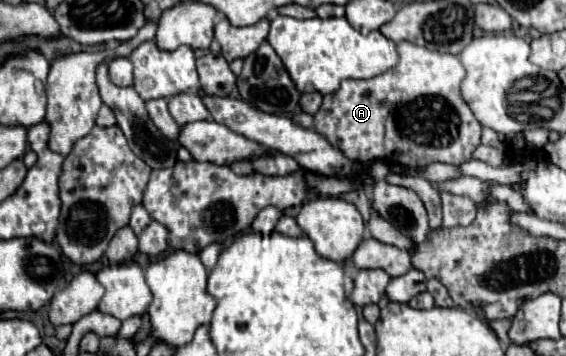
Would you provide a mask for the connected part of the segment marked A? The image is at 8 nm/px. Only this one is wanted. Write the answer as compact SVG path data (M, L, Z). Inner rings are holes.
M410 41L398 43L400 63L390 71L372 79L346 79L340 89L324 95L324 103L314 115L314 131L330 141L332 147L340 149L352 161L382 159L390 165L420 167L434 161L460 165L472 159L474 149L480 145L482 125L472 115L470 107L460 95L460 83L466 75L464 65L456 55L436 53Z

